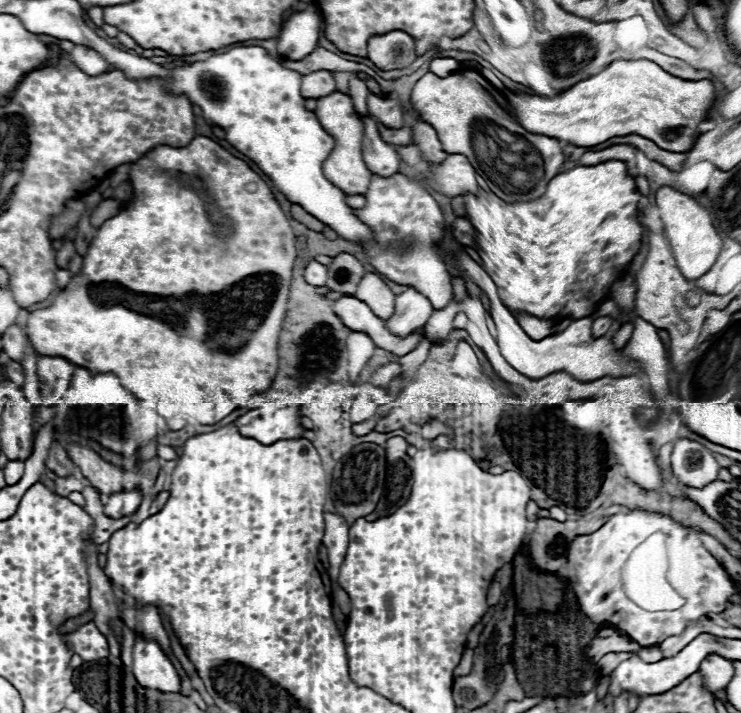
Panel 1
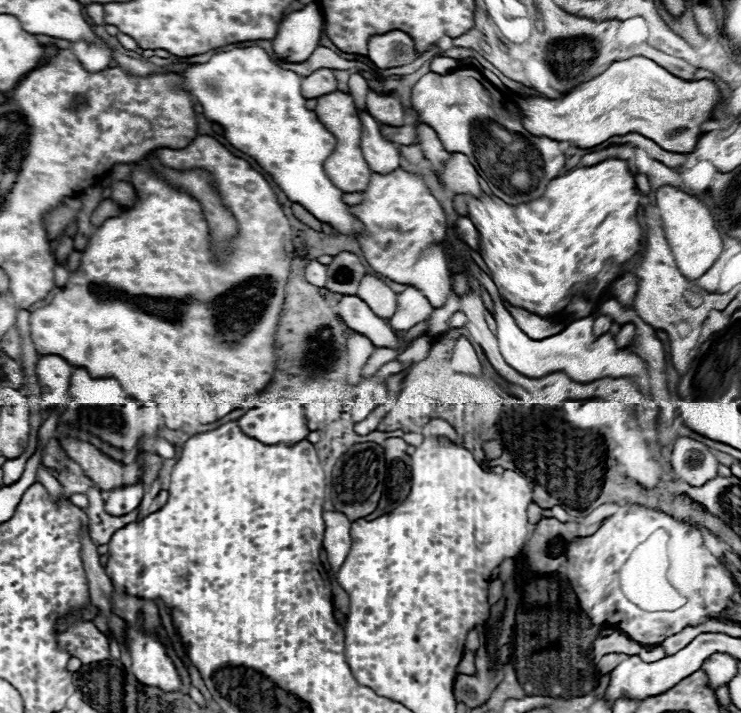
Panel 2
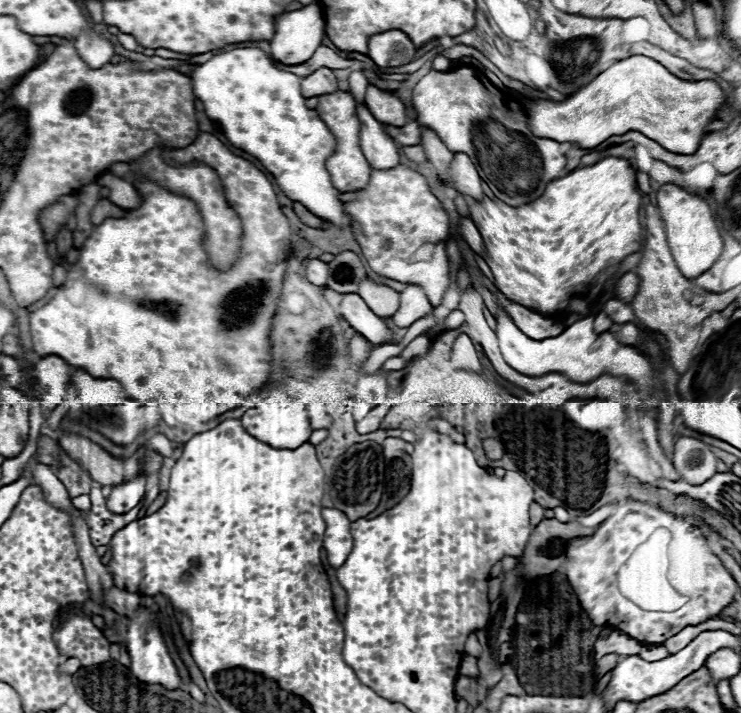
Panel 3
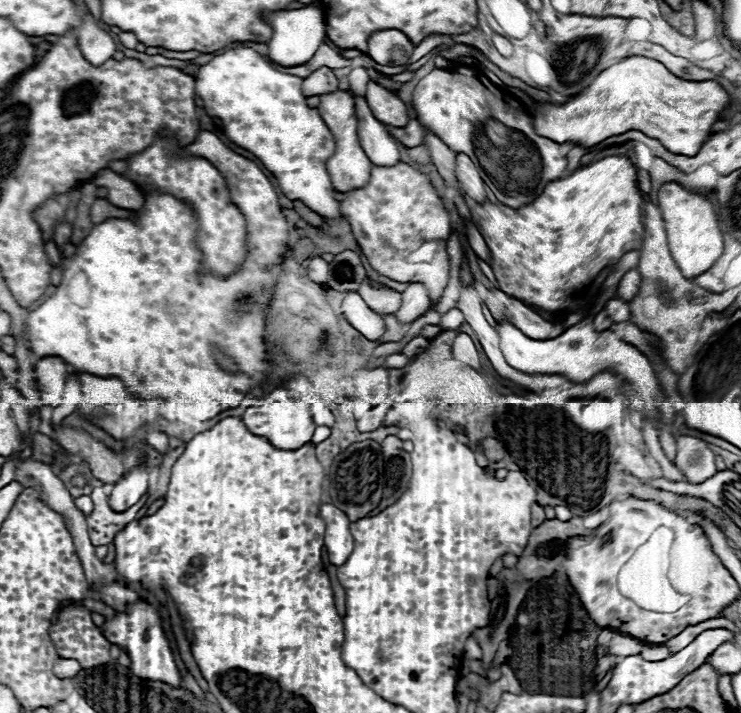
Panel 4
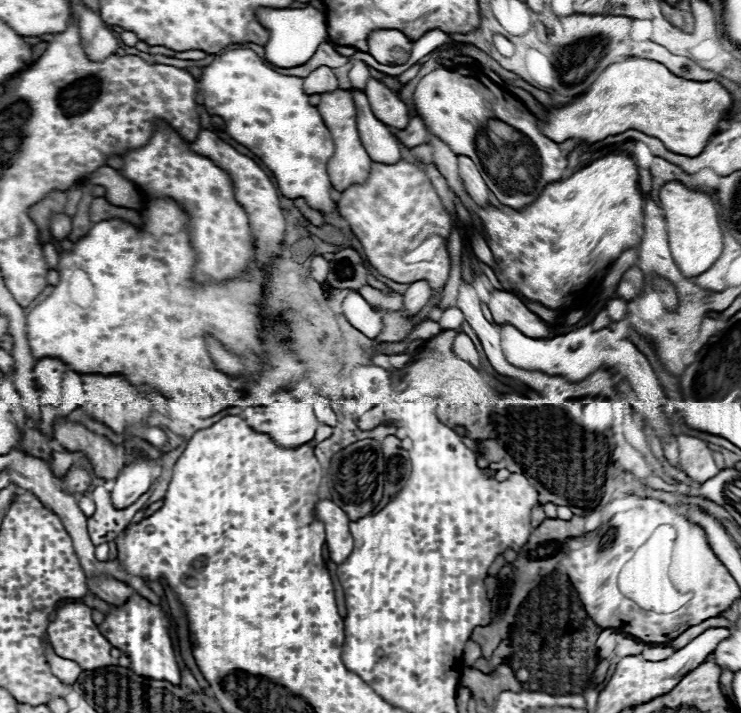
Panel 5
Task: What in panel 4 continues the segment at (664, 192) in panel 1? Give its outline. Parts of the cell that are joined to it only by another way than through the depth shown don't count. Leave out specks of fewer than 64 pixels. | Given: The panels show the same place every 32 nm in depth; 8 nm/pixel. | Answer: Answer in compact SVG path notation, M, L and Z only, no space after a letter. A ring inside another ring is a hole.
M668 182L658 192L658 206L666 220L666 234L670 240L670 252L684 276L700 276L722 254L722 232L716 220L712 202L696 192L688 192L676 182Z

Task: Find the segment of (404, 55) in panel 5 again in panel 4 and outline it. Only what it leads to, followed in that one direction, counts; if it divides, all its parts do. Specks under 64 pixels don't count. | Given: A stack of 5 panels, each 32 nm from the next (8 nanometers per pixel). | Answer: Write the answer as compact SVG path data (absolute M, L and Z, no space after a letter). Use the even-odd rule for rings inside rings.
M380 30L368 38L368 54L382 66L402 66L412 56L414 44L400 30Z

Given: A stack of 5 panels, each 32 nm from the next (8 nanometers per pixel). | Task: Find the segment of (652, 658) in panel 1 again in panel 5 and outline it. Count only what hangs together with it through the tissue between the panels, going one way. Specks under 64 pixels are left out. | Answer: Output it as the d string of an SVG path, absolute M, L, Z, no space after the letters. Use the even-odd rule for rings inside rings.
M648 644L646 650L641 653L645 660L660 661L668 658L674 653L671 647L666 644Z

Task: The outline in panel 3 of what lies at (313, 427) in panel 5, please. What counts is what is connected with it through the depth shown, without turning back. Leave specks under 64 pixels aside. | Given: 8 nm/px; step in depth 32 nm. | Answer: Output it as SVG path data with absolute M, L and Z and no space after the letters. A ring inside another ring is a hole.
M272 392L256 408L246 410L246 414L240 420L242 420L242 426L246 428L246 432L268 442L274 448L298 448L300 444L308 442L308 438L312 434L306 404L302 404L300 400L288 398L284 392Z

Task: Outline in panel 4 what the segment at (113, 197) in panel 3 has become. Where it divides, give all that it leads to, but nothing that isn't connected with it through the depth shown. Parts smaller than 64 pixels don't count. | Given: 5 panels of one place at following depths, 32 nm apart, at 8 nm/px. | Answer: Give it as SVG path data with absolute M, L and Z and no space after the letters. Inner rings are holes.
M102 168L98 170L92 180L92 184L96 186L104 186L108 188L108 200L114 202L114 206L120 208L128 208L128 210L140 210L144 206L144 196L138 190L138 186L130 180L126 180L124 176L116 174L110 168Z

